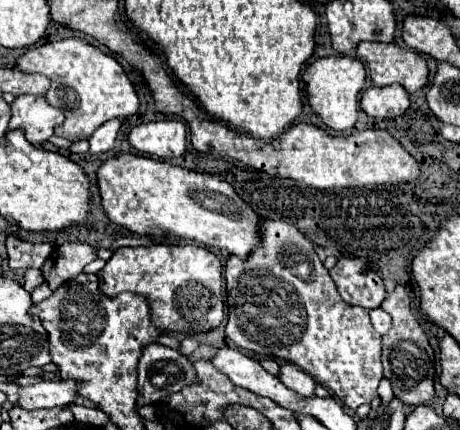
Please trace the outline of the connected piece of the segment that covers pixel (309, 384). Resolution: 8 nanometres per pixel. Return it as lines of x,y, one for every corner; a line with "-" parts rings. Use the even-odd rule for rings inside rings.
292,364
280,366
280,380
286,388
290,388
292,392
296,392
302,398
312,398
314,388
316,388
316,382
300,368
294,368

